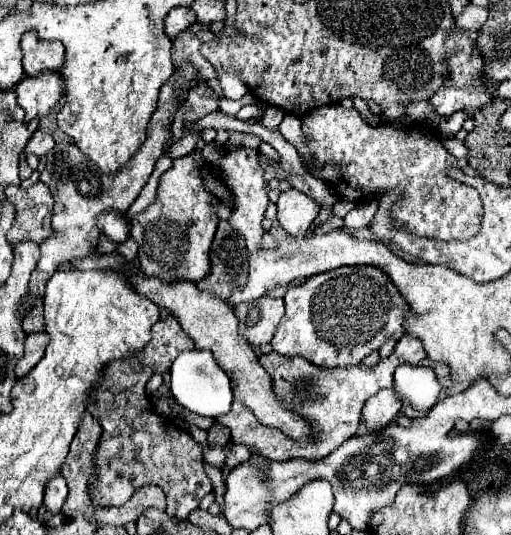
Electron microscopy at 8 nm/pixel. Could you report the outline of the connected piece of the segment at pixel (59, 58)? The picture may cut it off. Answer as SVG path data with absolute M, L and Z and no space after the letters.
M26 32L22 36L22 52L24 52L24 72L28 76L38 76L42 72L62 72L66 56L62 42L44 42L38 40L34 32Z

